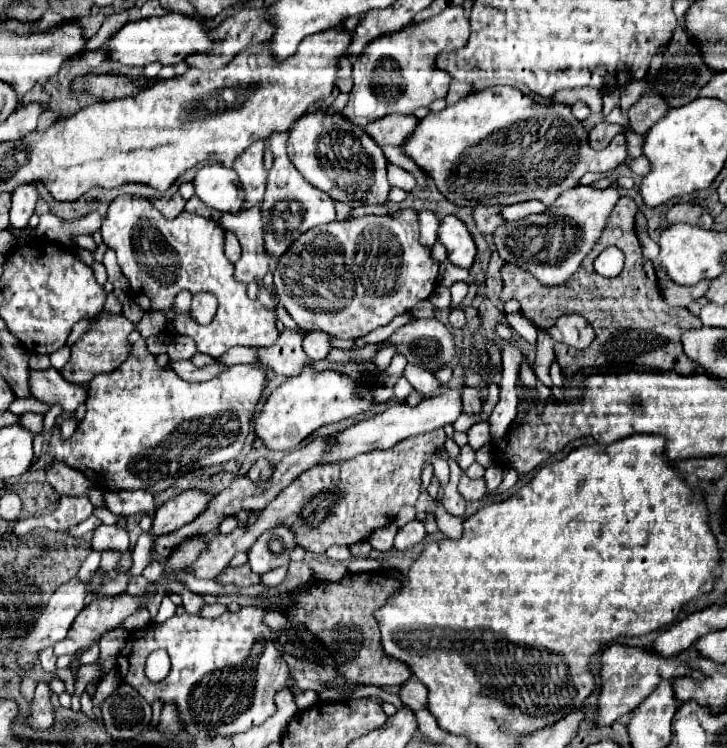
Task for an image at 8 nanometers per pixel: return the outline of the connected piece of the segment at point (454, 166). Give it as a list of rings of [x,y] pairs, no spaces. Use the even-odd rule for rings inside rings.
[[[493,87],[481,93],[471,93],[443,111],[429,113],[419,121],[419,127],[411,133],[411,139],[403,145],[403,153],[415,161],[415,165],[425,171],[437,185],[437,189],[459,207],[475,205],[513,205],[529,199],[539,199],[551,205],[563,191],[577,187],[579,179],[587,173],[605,173],[617,169],[627,155],[623,135],[615,135],[609,147],[595,151],[587,143],[587,131],[573,117],[567,105],[557,103],[537,103],[513,87]],[[473,171],[483,171],[479,177],[471,177]],[[495,179],[495,185],[489,183]]]

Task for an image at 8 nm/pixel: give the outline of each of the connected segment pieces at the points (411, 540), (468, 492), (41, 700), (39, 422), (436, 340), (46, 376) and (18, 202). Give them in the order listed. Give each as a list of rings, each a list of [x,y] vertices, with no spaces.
[[[411,521],[403,527],[399,527],[397,535],[395,535],[395,549],[407,549],[413,547],[417,543],[421,543],[425,539],[425,527],[421,521]]]
[[[463,475],[461,481],[459,481],[459,493],[461,493],[461,497],[463,497],[465,501],[479,501],[479,499],[483,499],[483,495],[487,493],[487,489],[485,489],[485,479],[473,481],[473,479],[469,479],[467,475]]]
[[[39,681],[37,689],[35,689],[35,699],[33,699],[33,705],[31,705],[31,713],[27,717],[27,723],[33,729],[48,729],[52,725],[54,721],[54,704],[51,696],[52,692],[48,684],[45,681]]]
[[[31,411],[21,413],[17,423],[19,423],[23,429],[27,429],[27,431],[31,431],[31,433],[35,433],[35,435],[43,431],[43,415],[41,415],[41,413],[31,413]]]
[[[413,319],[413,321],[409,321],[407,325],[403,325],[401,329],[397,329],[387,341],[383,341],[383,343],[379,345],[379,349],[377,349],[375,357],[373,357],[373,363],[375,363],[381,371],[385,371],[385,369],[389,367],[389,363],[391,363],[391,357],[397,355],[397,353],[403,353],[409,363],[415,363],[415,365],[419,365],[419,367],[423,367],[423,369],[435,371],[435,369],[439,369],[439,367],[443,367],[443,365],[447,365],[447,363],[453,361],[453,357],[455,357],[453,335],[451,335],[451,331],[449,331],[443,323],[439,323],[437,319],[425,319],[425,321]]]
[[[57,369],[31,371],[31,393],[41,403],[61,405],[63,411],[73,413],[81,403],[87,401],[87,387],[67,383]]]
[[[21,185],[13,191],[11,195],[13,205],[11,205],[11,227],[21,231],[27,227],[29,217],[35,211],[35,203],[39,199],[37,185]]]

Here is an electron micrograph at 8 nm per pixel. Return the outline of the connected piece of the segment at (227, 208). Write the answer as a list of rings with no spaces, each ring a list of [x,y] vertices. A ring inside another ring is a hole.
[[[205,165],[195,181],[195,195],[221,213],[239,213],[245,209],[245,193],[233,169],[223,165]]]

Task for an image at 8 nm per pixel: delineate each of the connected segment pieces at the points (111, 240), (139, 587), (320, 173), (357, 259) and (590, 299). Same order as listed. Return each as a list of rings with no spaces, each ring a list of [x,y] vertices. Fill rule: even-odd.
[[[121,195],[117,197],[107,211],[107,217],[103,221],[101,227],[101,237],[103,243],[113,249],[117,253],[117,263],[121,267],[121,273],[127,277],[129,281],[129,299],[139,305],[143,311],[161,311],[167,319],[167,327],[165,333],[169,335],[187,335],[195,341],[197,351],[211,355],[211,357],[219,357],[223,355],[227,349],[243,345],[243,347],[269,347],[277,341],[279,333],[275,329],[275,319],[277,319],[277,311],[275,307],[263,307],[263,303],[259,301],[251,301],[247,297],[247,285],[245,283],[237,283],[233,277],[233,263],[223,255],[223,229],[219,223],[205,219],[201,215],[195,213],[179,213],[175,219],[165,219],[149,199],[143,199],[139,195]],[[181,291],[189,291],[189,293],[199,293],[199,291],[211,291],[217,295],[219,299],[219,309],[215,319],[209,325],[197,325],[189,313],[175,313],[175,297]]]
[[[142,575],[139,577],[134,577],[134,580],[130,581],[127,587],[127,593],[132,595],[142,595],[146,592],[149,585],[149,581],[145,579]]]
[[[315,111],[299,119],[289,135],[287,153],[297,171],[335,201],[345,201],[351,207],[387,203],[391,187],[387,183],[387,161],[381,147],[361,127],[351,125],[341,115]]]
[[[405,209],[387,217],[353,217],[305,231],[291,243],[289,251],[279,257],[273,281],[279,305],[287,309],[301,329],[325,331],[337,339],[359,339],[377,327],[389,325],[393,317],[411,311],[419,301],[427,299],[437,285],[437,269],[439,263],[435,263],[429,257],[429,249],[419,243],[415,211]]]
[[[621,197],[617,201],[617,205],[613,207],[609,219],[607,219],[607,227],[603,229],[603,235],[599,237],[599,241],[593,247],[593,251],[603,251],[605,247],[615,245],[617,249],[623,251],[625,267],[619,273],[619,277],[615,277],[615,279],[605,279],[605,277],[597,275],[593,271],[593,263],[581,263],[579,271],[571,279],[567,279],[567,283],[561,283],[559,287],[547,287],[547,285],[539,283],[527,269],[511,265],[511,263],[505,263],[503,269],[501,269],[501,277],[503,277],[503,283],[505,283],[501,299],[503,301],[517,299],[521,303],[523,315],[529,317],[535,323],[537,329],[553,327],[557,317],[561,317],[565,313],[579,313],[593,325],[597,337],[587,349],[577,351],[577,349],[567,347],[567,345],[555,345],[555,359],[561,365],[565,375],[571,375],[581,367],[607,367],[607,365],[637,365],[637,367],[645,367],[645,369],[665,369],[665,371],[669,369],[669,371],[675,371],[675,373],[681,373],[681,375],[695,373],[695,369],[697,369],[693,361],[691,363],[687,361],[687,355],[683,353],[683,347],[681,347],[683,309],[669,309],[667,307],[667,303],[661,299],[659,287],[655,283],[657,275],[655,275],[653,263],[647,263],[647,259],[641,253],[641,245],[639,245],[639,239],[635,235],[635,213],[637,213],[637,209],[639,207],[631,197]]]

